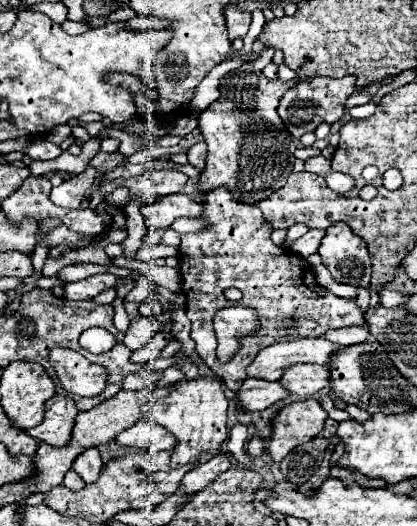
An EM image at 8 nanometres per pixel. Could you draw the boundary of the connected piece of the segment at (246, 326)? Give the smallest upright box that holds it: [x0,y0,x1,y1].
[213,306,259,362]

